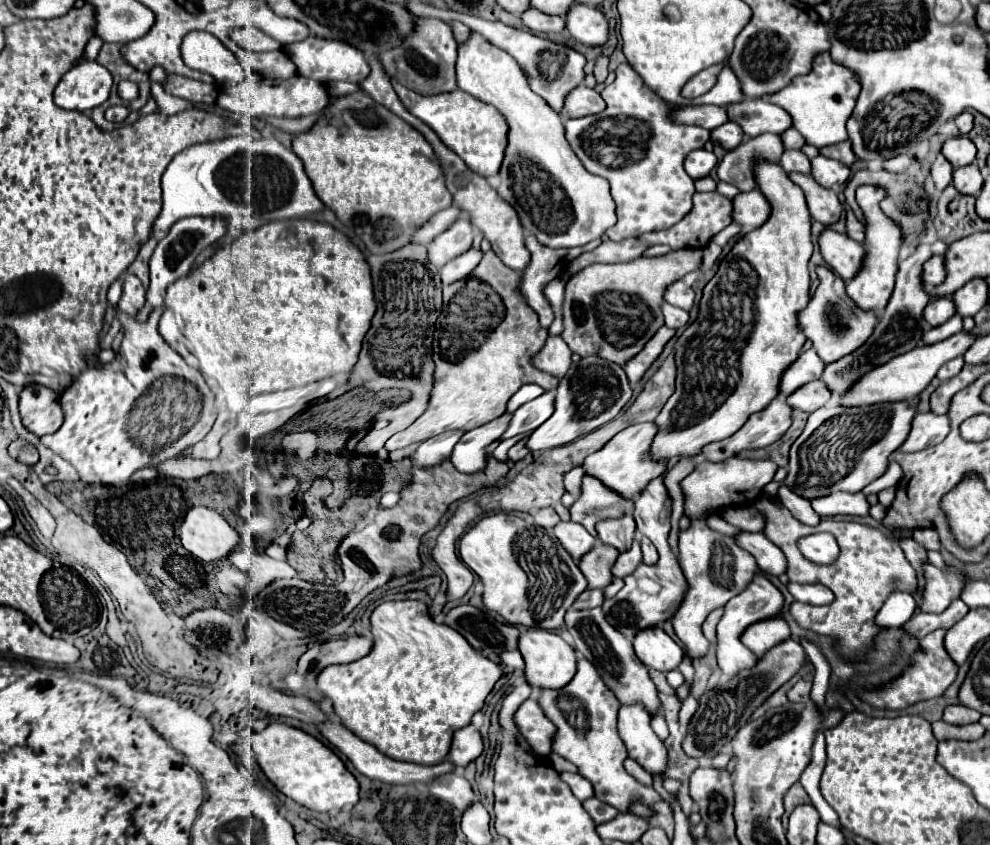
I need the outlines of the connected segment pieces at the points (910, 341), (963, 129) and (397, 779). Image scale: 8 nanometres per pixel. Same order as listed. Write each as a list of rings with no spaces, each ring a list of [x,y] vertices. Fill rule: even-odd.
[[[936,240],[932,244],[918,244],[916,252],[900,262],[898,274],[896,274],[896,288],[890,296],[890,302],[888,302],[884,314],[880,316],[880,320],[874,328],[874,334],[856,352],[848,354],[848,356],[844,356],[844,358],[840,358],[840,360],[836,360],[836,362],[832,362],[824,368],[822,380],[830,388],[832,394],[846,394],[846,390],[854,382],[858,382],[864,374],[868,374],[876,366],[882,366],[882,364],[890,362],[892,358],[906,354],[908,350],[918,346],[918,340],[922,338],[922,332],[924,332],[922,310],[924,310],[926,302],[930,300],[930,296],[922,288],[922,280],[920,280],[922,270],[920,268],[928,258],[932,258],[936,254],[944,254],[944,252],[946,252],[946,244],[942,240]]]
[[[962,112],[960,116],[954,118],[954,122],[956,122],[956,126],[958,126],[958,130],[960,130],[962,136],[972,130],[972,120],[974,120],[974,118],[972,118],[972,114],[968,114],[968,112]]]
[[[330,720],[322,726],[318,726],[318,730],[322,732],[322,736],[326,736],[342,754],[346,754],[350,758],[350,762],[354,764],[354,768],[358,772],[362,772],[364,776],[372,778],[372,780],[380,780],[380,782],[388,782],[388,784],[428,784],[430,778],[436,778],[438,774],[446,774],[452,772],[454,766],[446,760],[442,764],[436,766],[420,766],[420,764],[410,764],[410,762],[398,762],[392,760],[384,754],[380,754],[380,750],[376,750],[374,746],[370,746],[368,742],[360,740],[356,734],[352,734],[348,728],[344,728],[338,720]]]

